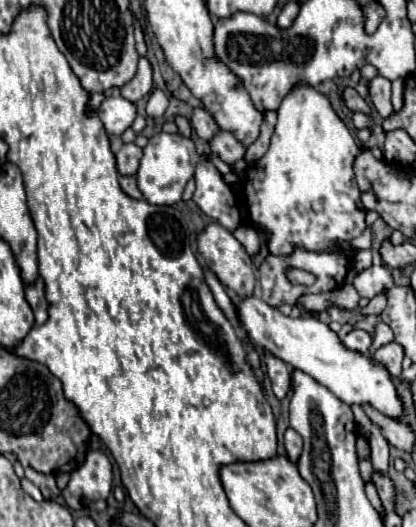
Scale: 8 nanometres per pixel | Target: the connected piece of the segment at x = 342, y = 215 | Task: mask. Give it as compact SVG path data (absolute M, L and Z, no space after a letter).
M295 86L295 90L291 90L291 94L283 98L277 112L279 120L275 126L275 134L271 138L271 146L267 154L253 164L253 184L251 170L245 174L243 182L251 220L263 226L265 232L269 232L269 252L275 256L287 256L295 250L295 246L307 250L339 248L337 240L351 240L365 230L367 212L361 202L359 186L353 174L353 158L359 152L359 146L355 144L345 122L335 114L329 98L313 86Z

